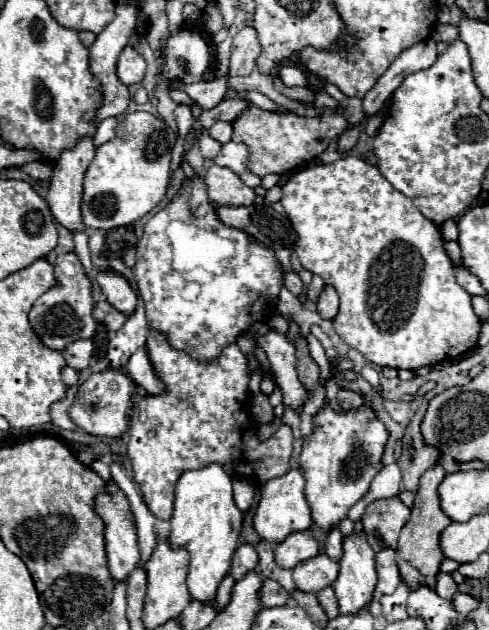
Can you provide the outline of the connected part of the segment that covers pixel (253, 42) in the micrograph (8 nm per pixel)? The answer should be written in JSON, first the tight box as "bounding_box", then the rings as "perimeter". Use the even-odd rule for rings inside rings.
{"bounding_box":[231,27,261,75],"perimeter":[[[245,27],[237,33],[233,41],[233,55],[231,55],[231,75],[249,75],[255,67],[255,59],[261,53],[261,43],[253,27]]]}

